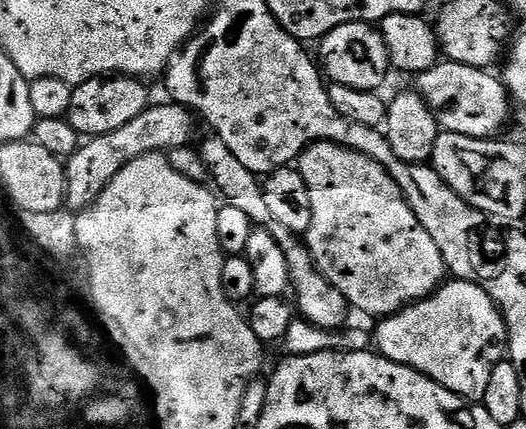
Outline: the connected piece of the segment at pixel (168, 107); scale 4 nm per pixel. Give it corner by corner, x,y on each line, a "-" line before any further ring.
165,101
157,105
149,105
134,121
122,125
122,129
114,129
114,133
93,135
81,142
80,148
65,162
67,173
67,193
65,204
74,213
84,211
106,189
106,185
130,161
143,155
169,153
172,150
193,146
192,138
196,135
198,119
193,112
181,103

